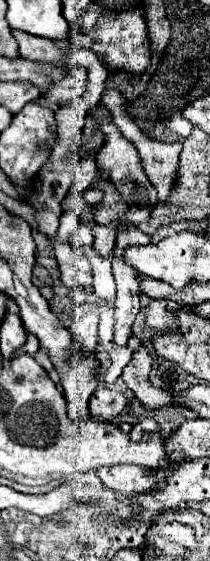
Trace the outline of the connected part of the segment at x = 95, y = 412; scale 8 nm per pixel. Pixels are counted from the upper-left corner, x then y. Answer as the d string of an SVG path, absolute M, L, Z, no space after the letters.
M98 387L90 397L90 415L96 421L112 421L122 413L126 403L128 399L124 393L108 387Z

